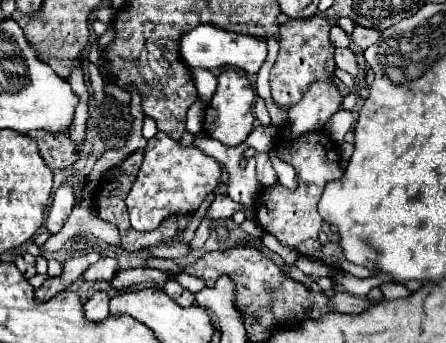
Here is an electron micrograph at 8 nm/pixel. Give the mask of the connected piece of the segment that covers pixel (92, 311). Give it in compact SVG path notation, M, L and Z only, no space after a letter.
M104 291L94 293L86 303L84 303L84 317L92 323L100 323L108 317L108 295Z

